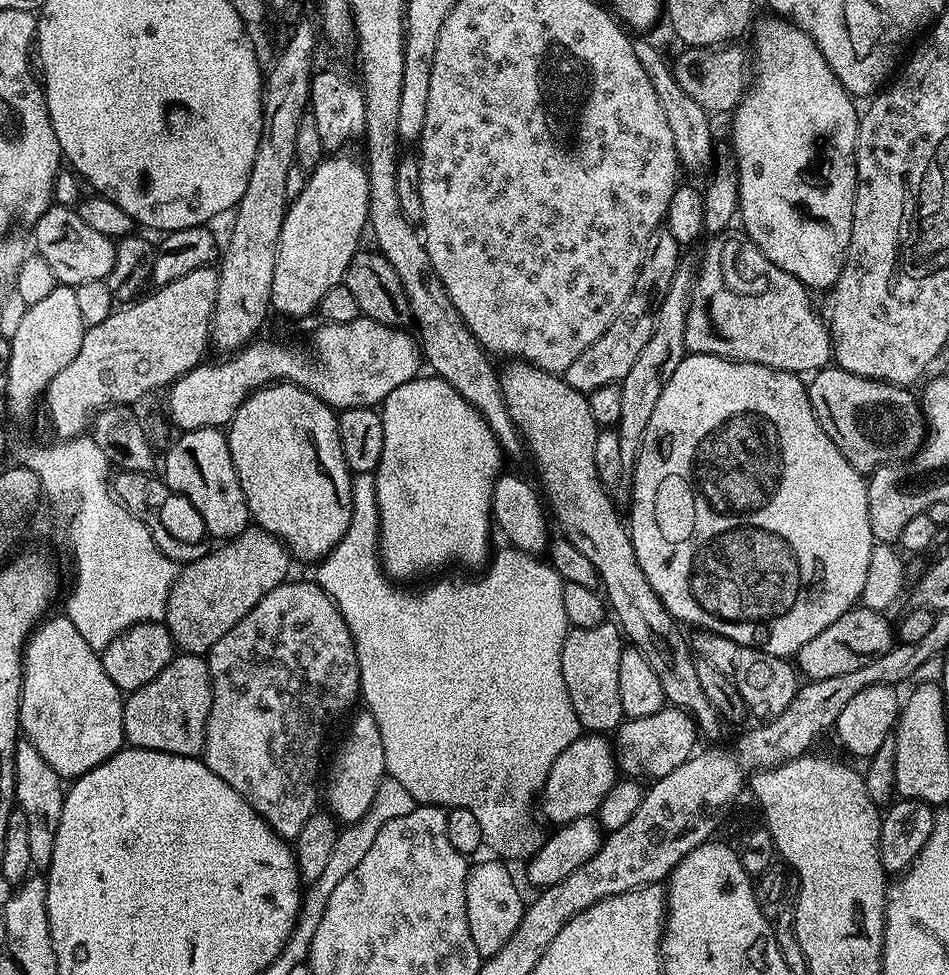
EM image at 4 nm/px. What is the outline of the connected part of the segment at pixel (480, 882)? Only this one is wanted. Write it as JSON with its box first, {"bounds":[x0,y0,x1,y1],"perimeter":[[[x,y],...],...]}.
{"bounds":[466,860,526,958],"perimeter":[[[496,860],[473,863],[466,878],[466,916],[470,922],[470,938],[474,938],[474,946],[482,958],[498,954],[498,950],[506,946],[510,934],[518,930],[518,922],[522,922],[526,907],[526,900],[520,897],[520,888],[511,870],[499,864],[504,862]]]}

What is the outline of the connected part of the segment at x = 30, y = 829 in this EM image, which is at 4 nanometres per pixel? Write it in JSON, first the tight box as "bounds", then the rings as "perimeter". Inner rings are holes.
{"bounds":[14,738,66,870],"perimeter":[[[23,738],[17,739],[14,750],[15,803],[26,814],[26,839],[30,842],[30,858],[36,870],[46,870],[54,858],[54,834],[58,834],[58,822],[62,822],[62,806],[66,784],[38,750]]]}

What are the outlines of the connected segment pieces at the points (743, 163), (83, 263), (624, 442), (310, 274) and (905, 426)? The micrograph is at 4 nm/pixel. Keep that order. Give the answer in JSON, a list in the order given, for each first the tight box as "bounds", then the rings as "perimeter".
[{"bounds":[732,18,860,290],"perimeter":[[[772,18],[776,20],[760,20],[756,24],[756,56],[754,52],[754,71],[750,76],[748,90],[744,97],[738,101],[732,119],[732,146],[740,158],[738,163],[740,181],[740,207],[738,209],[739,219],[744,219],[744,228],[747,239],[751,240],[760,253],[770,262],[774,262],[782,270],[786,270],[794,278],[798,278],[801,284],[809,290],[815,288],[831,289],[840,277],[840,271],[844,265],[844,258],[848,254],[850,246],[850,230],[854,218],[854,202],[856,201],[856,135],[860,129],[860,116],[858,110],[852,106],[853,97],[849,96],[847,90],[838,82],[834,70],[826,62],[822,50],[807,31],[804,32],[794,25],[788,24],[787,19]]]},{"bounds":[34,206,117,286],"perimeter":[[[50,206],[34,221],[34,228],[35,251],[46,258],[61,285],[75,286],[82,282],[107,280],[114,270],[117,241],[99,230],[94,230],[94,226],[82,220],[79,211],[68,206]]]},{"bounds":[618,278,693,470],"perimeter":[[[677,278],[673,280],[670,290],[665,294],[664,301],[660,304],[660,310],[656,314],[656,325],[654,334],[650,334],[650,342],[646,342],[642,354],[638,354],[638,359],[634,361],[634,367],[630,370],[630,374],[626,374],[626,378],[618,385],[622,398],[622,414],[618,425],[618,447],[622,453],[622,466],[626,470],[636,467],[642,450],[644,431],[654,414],[654,406],[657,404],[666,382],[684,361],[686,355],[684,334],[688,317],[688,302],[693,287],[691,279]]]},{"bounds":[272,154,368,316],"perimeter":[[[332,154],[321,160],[307,179],[298,198],[291,201],[288,213],[282,222],[282,234],[274,262],[274,282],[272,283],[273,313],[281,312],[284,316],[308,316],[319,309],[326,290],[342,283],[350,262],[361,247],[360,235],[365,235],[368,228],[368,169],[352,156]]]},{"bounds":[807,366,926,474],"perimeter":[[[825,366],[807,381],[810,406],[826,434],[838,446],[838,450],[862,474],[871,474],[885,466],[913,457],[926,438],[926,417],[921,401],[912,393],[913,389],[899,384],[887,384],[881,380],[871,380],[858,374],[850,374],[835,366]]]}]

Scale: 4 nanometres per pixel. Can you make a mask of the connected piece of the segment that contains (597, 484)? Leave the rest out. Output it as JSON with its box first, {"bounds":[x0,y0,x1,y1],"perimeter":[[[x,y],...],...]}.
{"bounds":[498,362,718,733],"perimeter":[[[508,362],[504,369],[502,367],[499,369],[498,375],[510,418],[516,423],[520,439],[524,441],[527,451],[529,453],[532,451],[532,456],[536,459],[536,472],[544,483],[542,492],[550,505],[551,515],[554,520],[556,515],[556,520],[564,531],[561,533],[568,541],[578,550],[582,550],[582,554],[586,554],[590,562],[594,562],[594,568],[600,575],[600,584],[603,585],[603,593],[610,605],[611,615],[617,616],[615,619],[627,643],[642,652],[646,662],[650,662],[654,674],[658,674],[658,682],[662,682],[665,701],[669,705],[692,713],[701,733],[714,731],[718,713],[706,698],[706,694],[702,694],[702,682],[698,682],[696,660],[688,649],[688,640],[680,633],[681,625],[668,613],[666,606],[650,586],[650,582],[646,582],[646,574],[642,574],[638,558],[634,554],[632,537],[625,523],[623,526],[620,522],[612,506],[612,500],[608,497],[609,489],[598,478],[598,466],[594,466],[594,442],[598,425],[591,412],[589,397],[571,388],[564,381],[563,375],[542,370],[531,362]]]}

